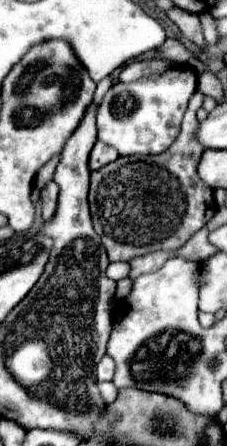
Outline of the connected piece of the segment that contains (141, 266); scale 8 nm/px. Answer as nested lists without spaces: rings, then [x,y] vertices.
[[[149,252],[149,254],[143,254],[143,256],[137,256],[137,258],[131,258],[129,260],[129,266],[131,266],[131,272],[129,272],[129,278],[137,278],[139,274],[145,274],[145,272],[155,272],[163,266],[163,262],[173,256],[173,252]]]

